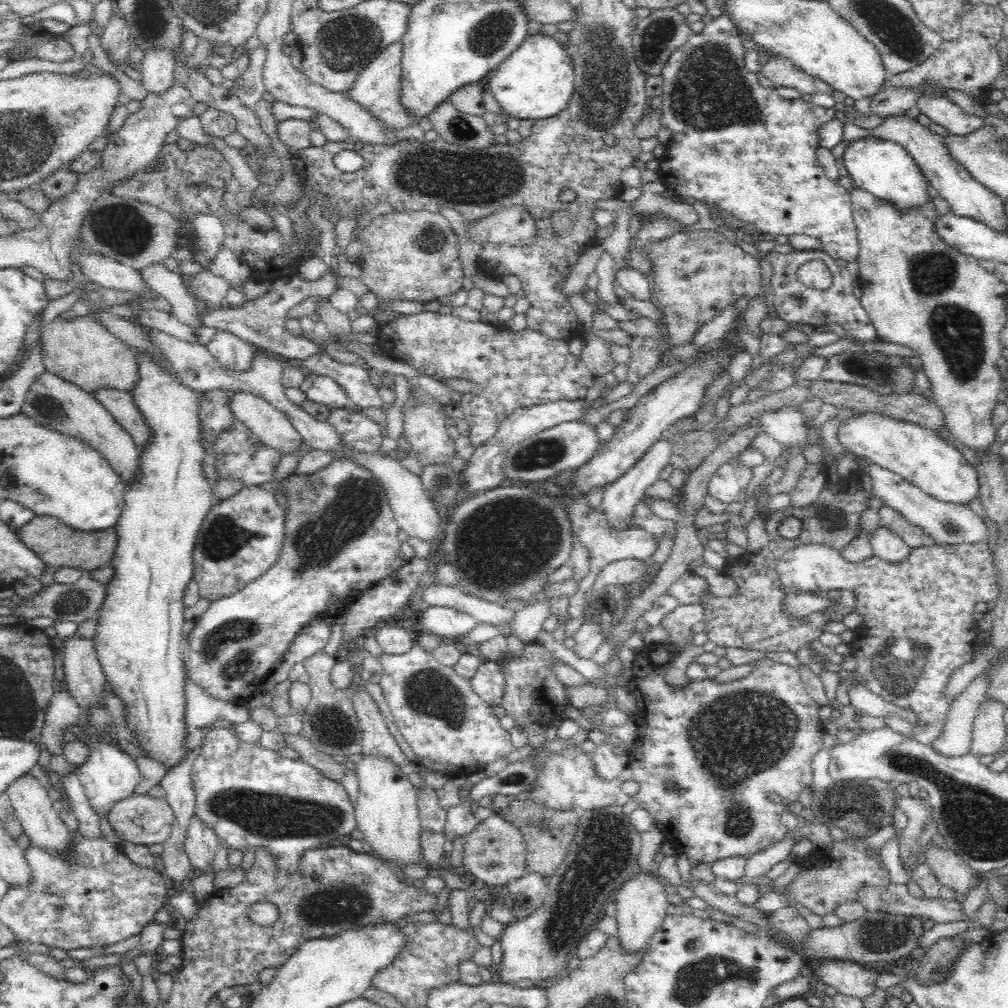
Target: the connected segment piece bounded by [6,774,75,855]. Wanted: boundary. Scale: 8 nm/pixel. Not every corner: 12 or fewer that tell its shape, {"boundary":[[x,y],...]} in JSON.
{"boundary":[[32,774],[7,788],[15,815],[36,847],[67,855],[70,832],[46,782]]}

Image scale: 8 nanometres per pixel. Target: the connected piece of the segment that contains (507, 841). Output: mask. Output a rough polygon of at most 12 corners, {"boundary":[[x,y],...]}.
{"boundary":[[494,812],[465,836],[461,870],[499,890],[527,873],[519,829]]}

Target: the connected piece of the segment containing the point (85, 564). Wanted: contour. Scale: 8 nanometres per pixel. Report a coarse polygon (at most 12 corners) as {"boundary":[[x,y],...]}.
{"boundary":[[50,515],[16,528],[44,564],[87,572],[112,561],[114,527],[81,531]]}

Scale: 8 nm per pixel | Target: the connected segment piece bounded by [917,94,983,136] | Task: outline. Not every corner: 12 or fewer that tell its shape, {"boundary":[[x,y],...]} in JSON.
{"boundary":[[920,95],[917,108],[954,135],[978,131],[983,118],[950,98]]}

